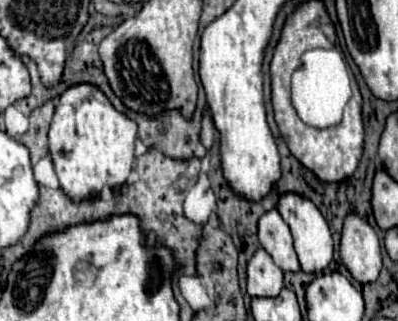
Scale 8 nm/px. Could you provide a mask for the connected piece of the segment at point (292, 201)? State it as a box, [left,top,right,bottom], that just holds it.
[276,194,334,274]

